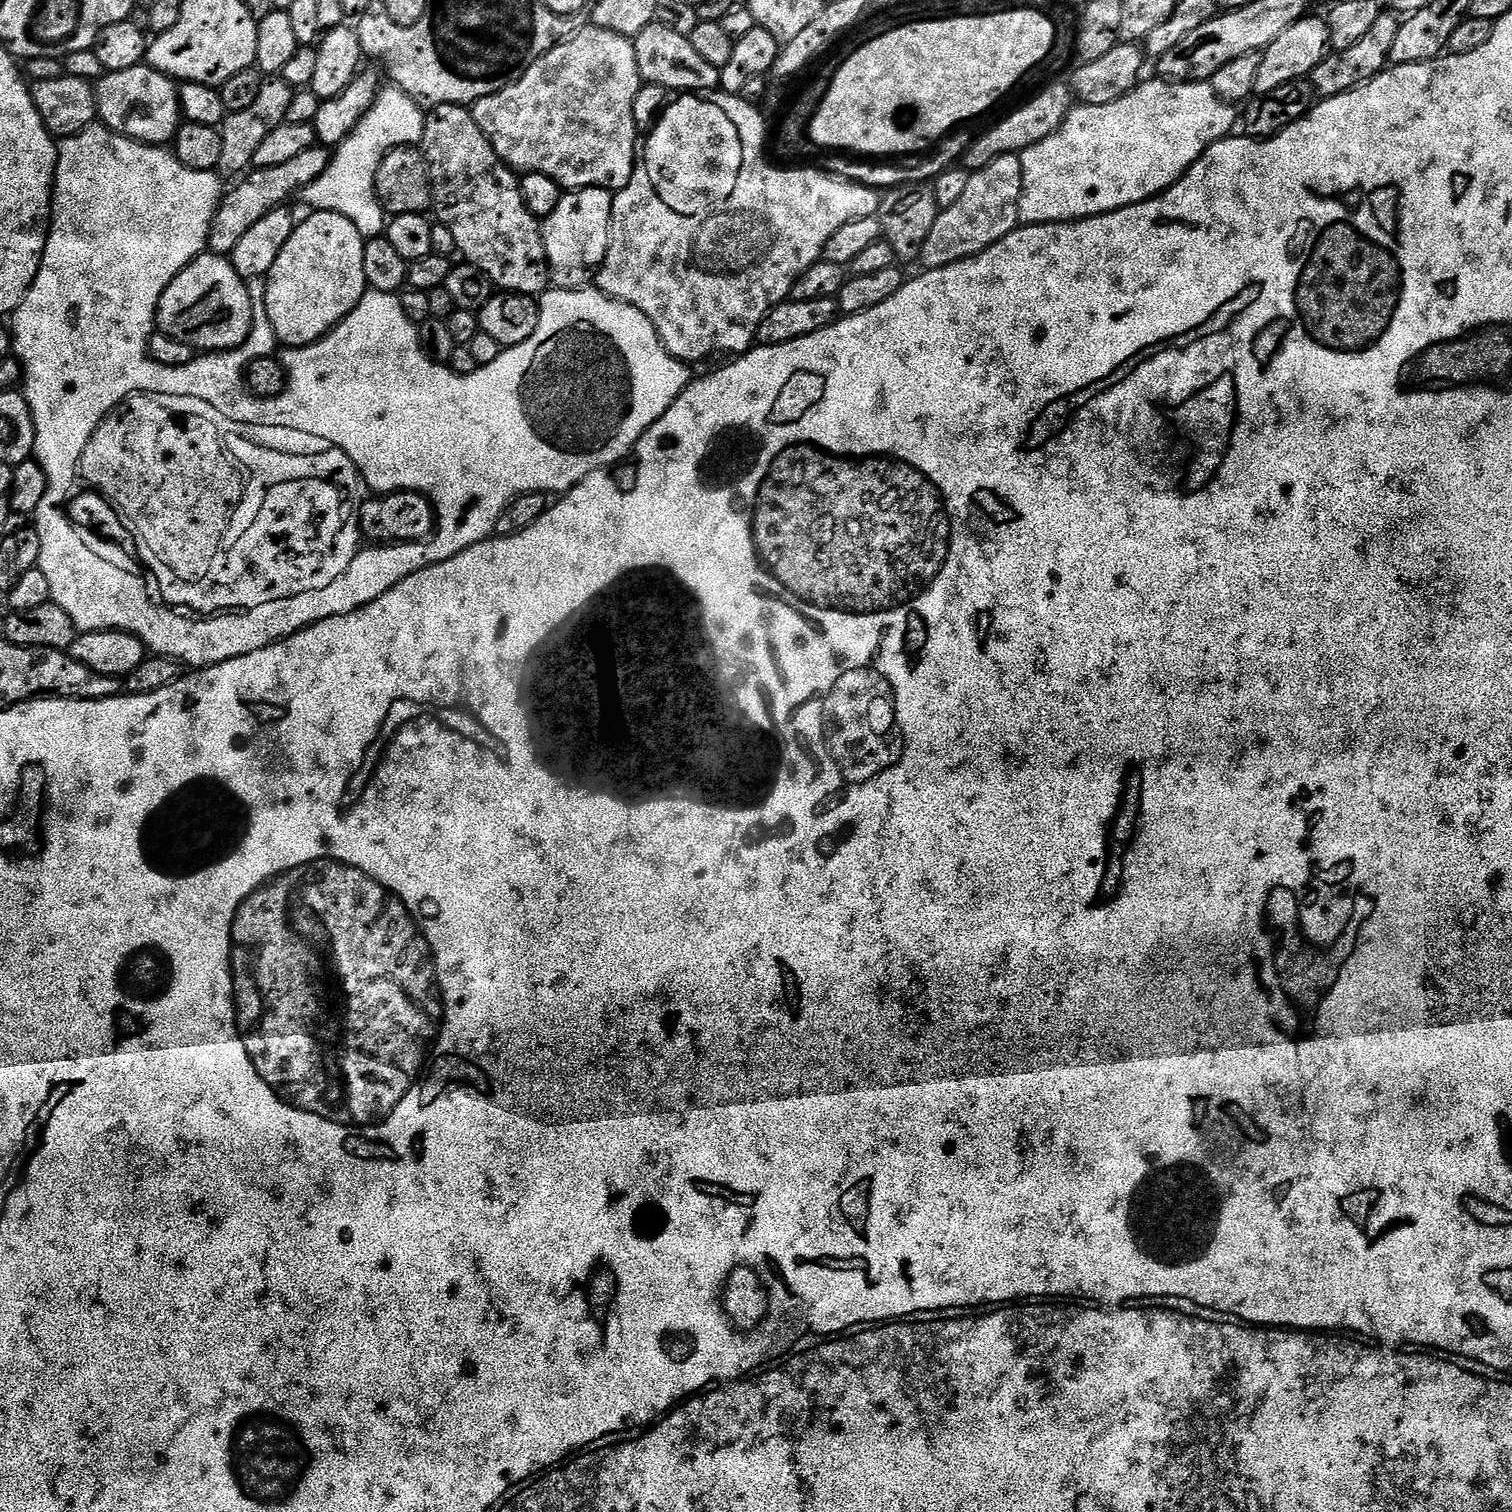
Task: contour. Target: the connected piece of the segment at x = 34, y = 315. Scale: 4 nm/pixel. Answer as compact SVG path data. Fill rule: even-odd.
M103 126L83 128L78 134L63 137L56 149L52 223L48 229L42 266L26 298L17 306L11 317L10 331L12 352L22 369L22 395L34 418L34 458L40 463L42 470L46 470L48 483L46 494L42 498L42 506L38 506L34 514L40 543L38 571L46 578L51 603L62 606L62 610L70 614L80 632L105 632L111 628L119 632L129 632L144 643L149 653L168 656L192 670L203 670L211 664L221 664L230 658L254 654L254 650L262 650L266 646L277 644L279 640L287 640L295 632L301 632L303 628L309 628L319 620L358 610L363 604L382 598L386 590L398 586L402 578L410 578L410 574L422 570L427 564L446 562L446 558L454 558L454 554L489 539L495 533L497 518L514 497L524 492L566 493L594 470L611 469L616 466L612 464L618 463L623 456L631 457L642 434L646 434L646 430L650 430L650 426L654 426L654 422L658 422L658 418L662 418L662 414L670 410L672 403L690 383L689 365L666 351L650 318L646 318L642 310L607 296L595 286L578 289L553 287L543 293L538 300L538 330L534 330L534 334L530 334L526 342L501 350L494 362L481 364L478 370L474 370L474 374L465 376L456 375L451 367L435 364L424 353L420 345L419 327L410 322L410 318L406 318L397 293L371 290L364 293L356 309L327 336L307 344L304 348L290 348L283 353L286 387L284 393L275 396L273 400L262 400L259 396L253 396L246 383L248 365L265 351L266 317L260 310L252 313L252 329L242 347L234 348L231 352L197 355L196 359L186 366L162 366L157 360L152 359L148 350L148 340L156 328L156 311L164 293L164 285L170 283L184 269L186 263L184 224L190 223L191 220L210 222L220 208L222 191L220 192L219 178L221 179L216 172L190 170L190 166L183 164L176 157L175 151L167 147L142 144L139 140L125 136L123 132L111 132ZM135 388L150 388L164 394L174 394L176 404L174 408L168 408L172 404L160 402L160 398L148 395L146 398L140 398L148 400L148 412L144 412L142 408L140 412L136 412L132 404L130 408L119 406L125 393ZM128 426L138 426L138 432L132 438L128 436ZM258 426L262 428L262 432L268 434L268 442L272 442L274 428L284 432L284 446L286 442L288 446L290 442L294 444L294 440L286 440L286 436L300 432L328 442L328 448L272 448L246 436L246 430L254 430ZM128 442L140 442L140 450L138 446L130 450ZM72 476L84 476L84 488L80 488L80 496L72 500L72 520L76 520L80 536L84 536L84 540L88 540L88 544L92 544L92 548L96 548L96 552L100 552L100 556L109 560L110 564L104 564L98 556L94 556L80 542L80 536L70 528L64 514L56 510L60 506L60 500L66 496L66 490L70 488Z

